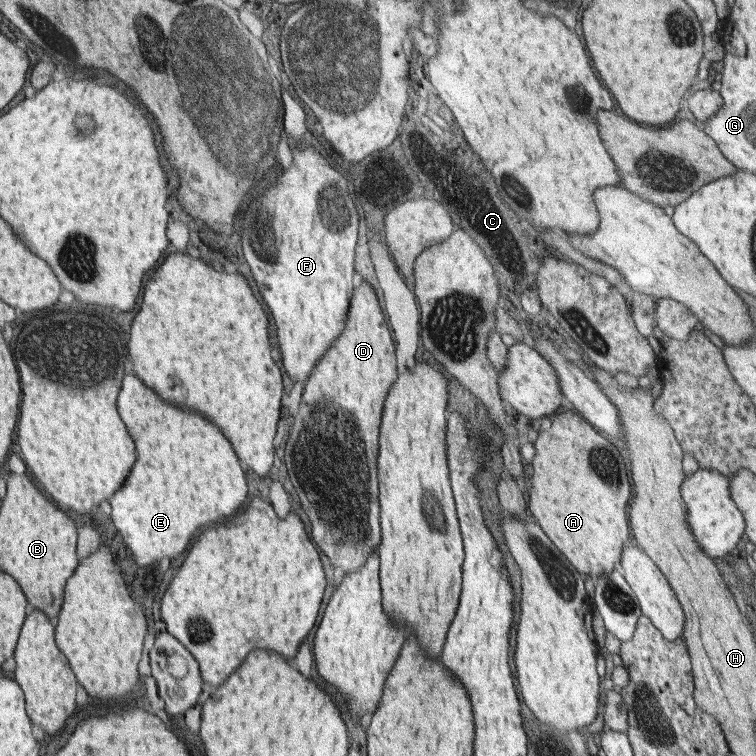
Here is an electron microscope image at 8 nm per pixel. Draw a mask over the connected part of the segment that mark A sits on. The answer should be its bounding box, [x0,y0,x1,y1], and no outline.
[530,411,632,577]

